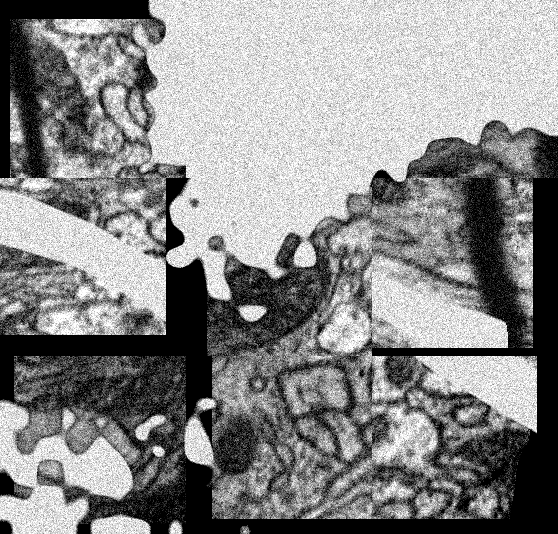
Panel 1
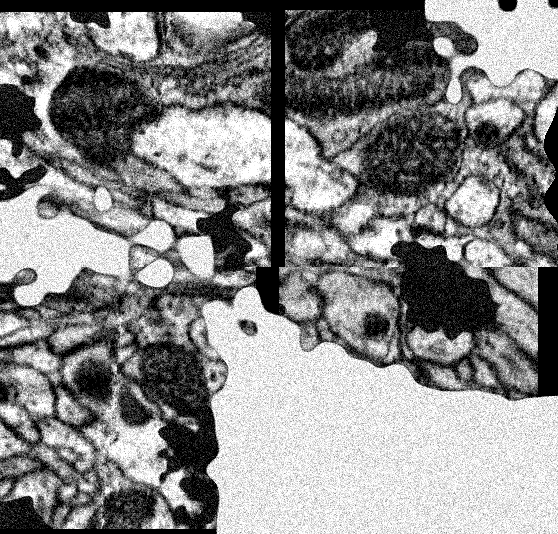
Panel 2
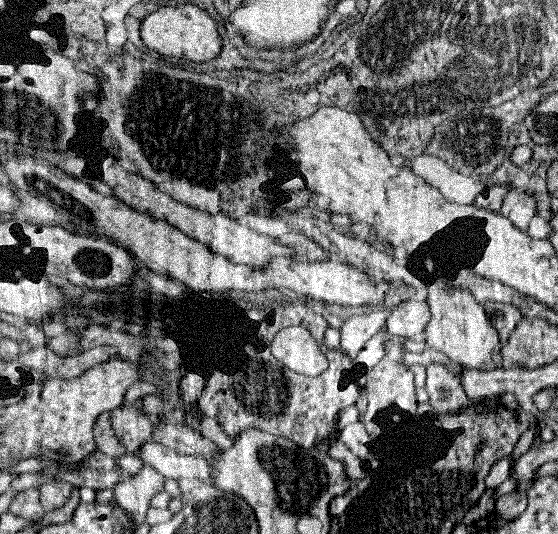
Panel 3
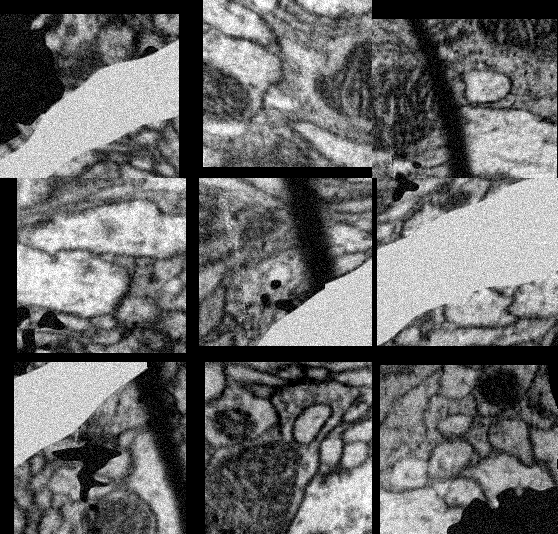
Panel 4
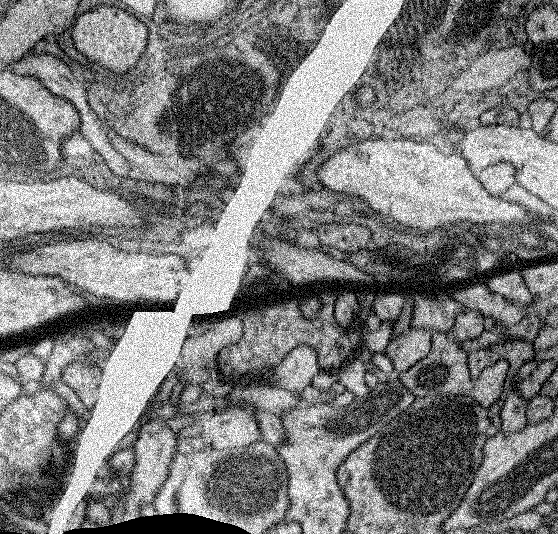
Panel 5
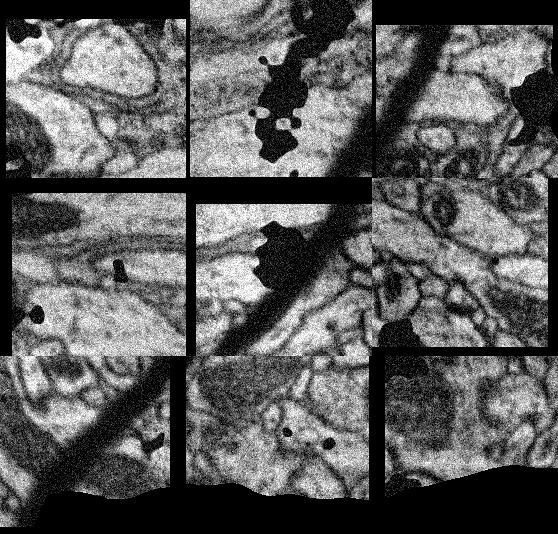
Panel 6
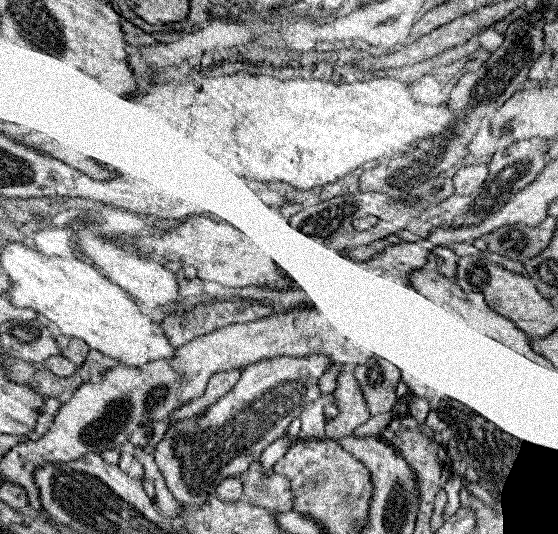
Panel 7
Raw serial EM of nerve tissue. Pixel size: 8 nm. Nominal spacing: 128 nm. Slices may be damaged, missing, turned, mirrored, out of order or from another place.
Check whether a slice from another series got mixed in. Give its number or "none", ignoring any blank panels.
none

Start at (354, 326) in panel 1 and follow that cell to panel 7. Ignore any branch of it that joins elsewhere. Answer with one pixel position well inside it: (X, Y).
(469, 180)

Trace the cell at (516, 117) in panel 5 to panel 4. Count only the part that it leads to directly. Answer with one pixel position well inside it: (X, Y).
(450, 456)

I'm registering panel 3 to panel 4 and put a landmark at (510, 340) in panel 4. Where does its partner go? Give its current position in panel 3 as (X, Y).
(511, 392)

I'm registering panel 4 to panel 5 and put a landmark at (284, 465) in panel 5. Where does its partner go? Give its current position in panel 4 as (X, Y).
(156, 511)

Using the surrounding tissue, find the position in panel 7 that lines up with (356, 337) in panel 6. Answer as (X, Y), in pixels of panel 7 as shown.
(316, 390)

